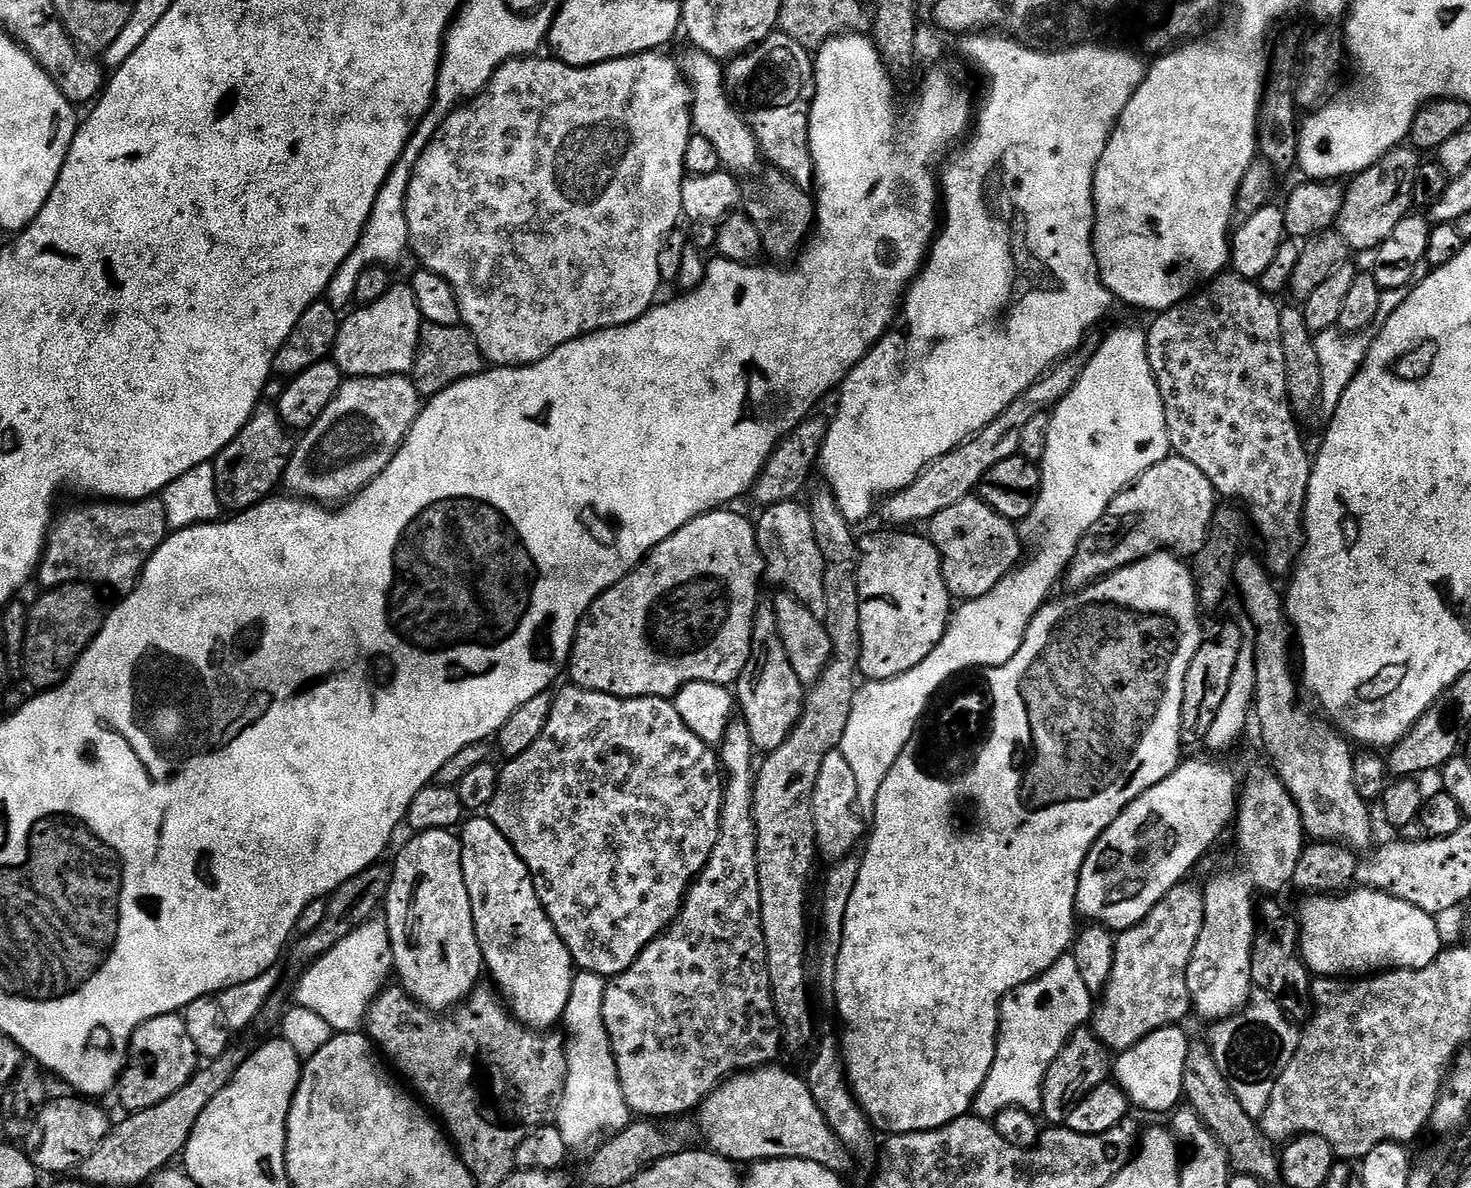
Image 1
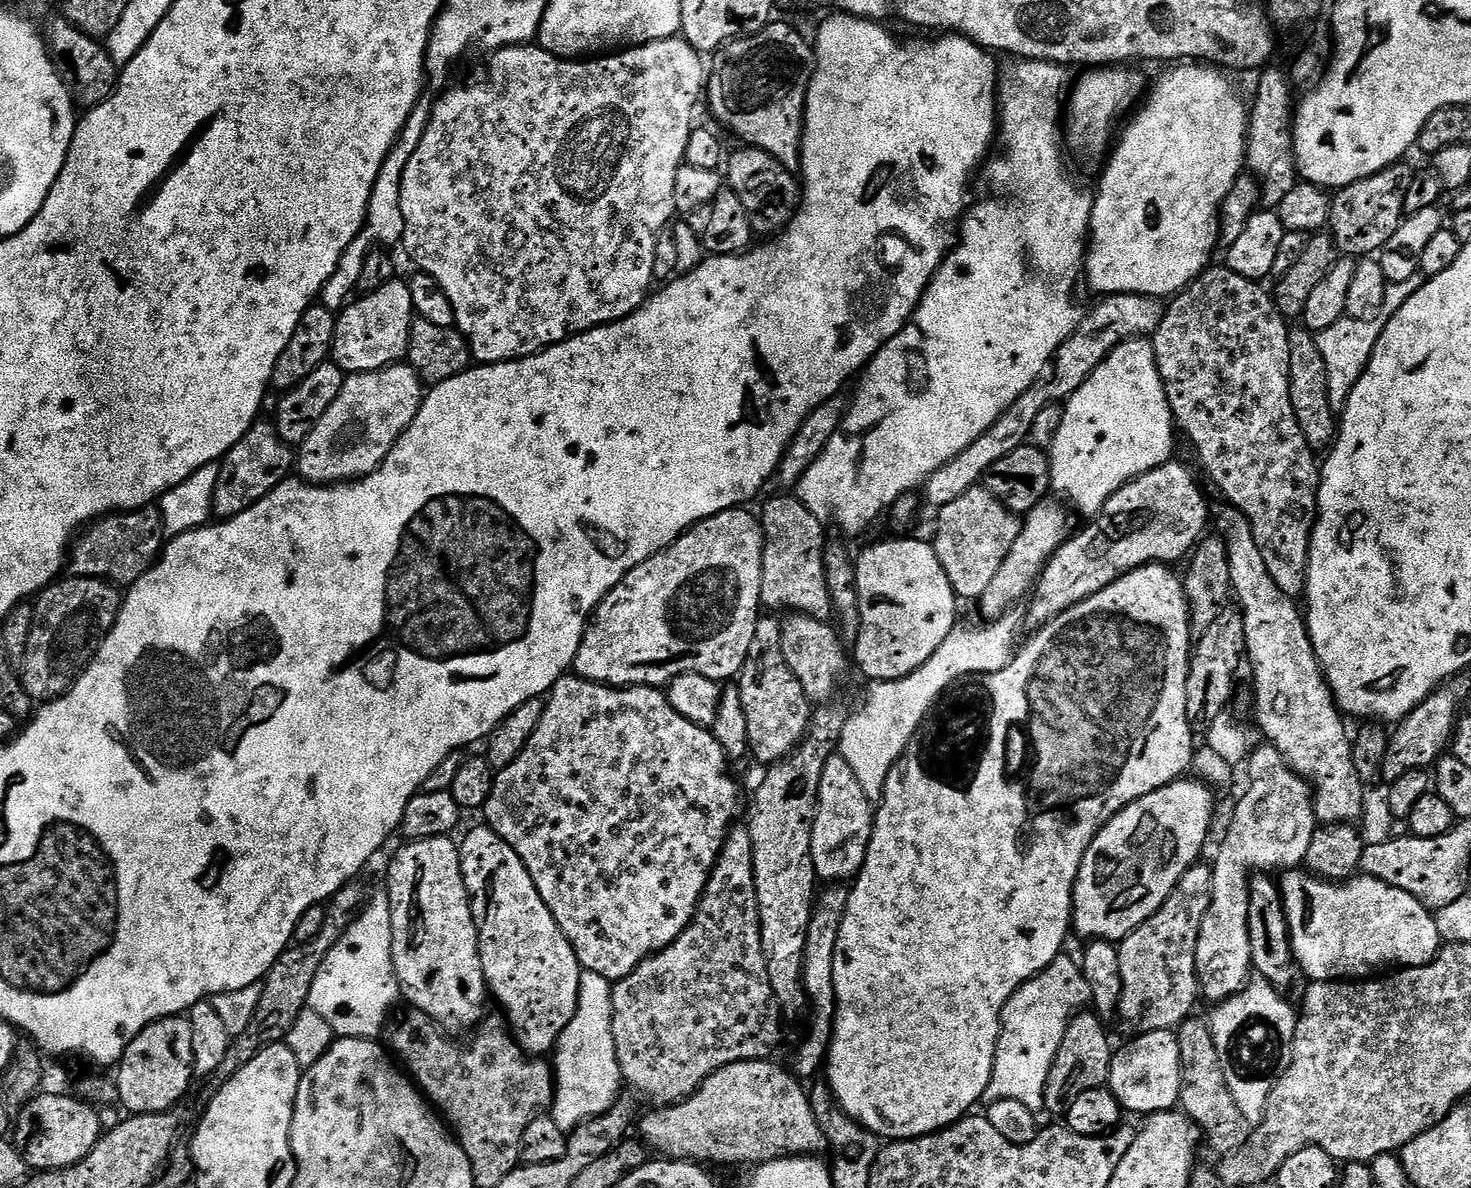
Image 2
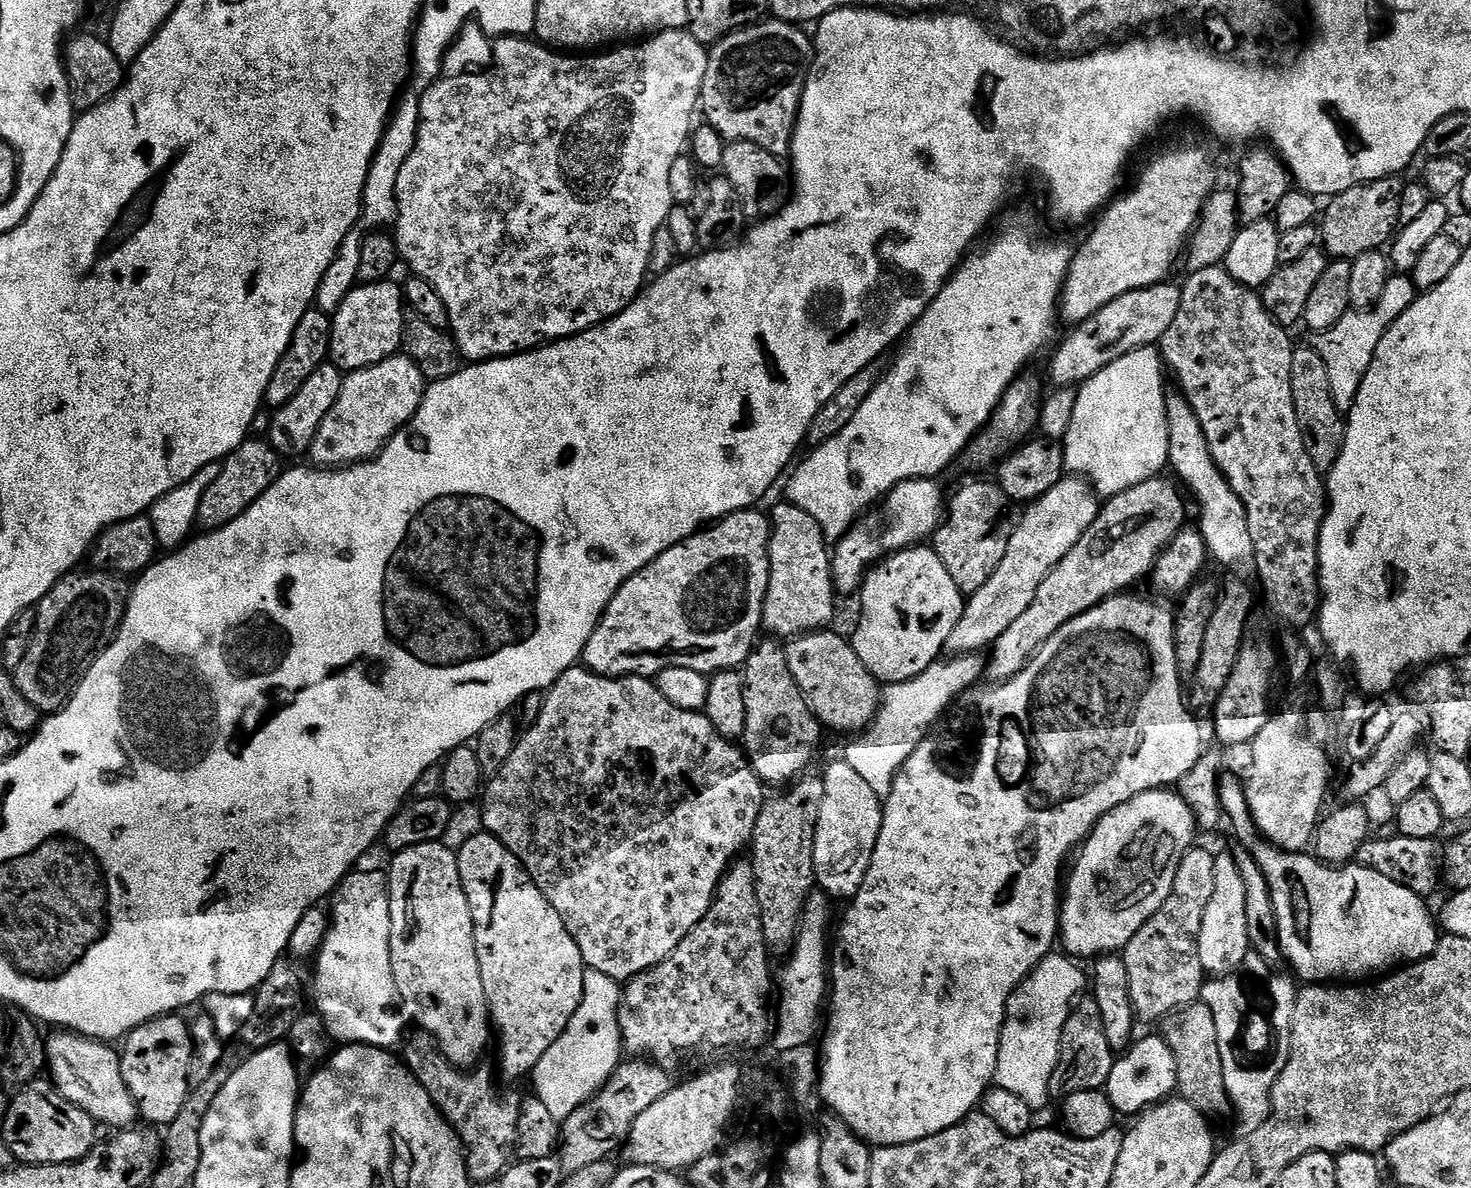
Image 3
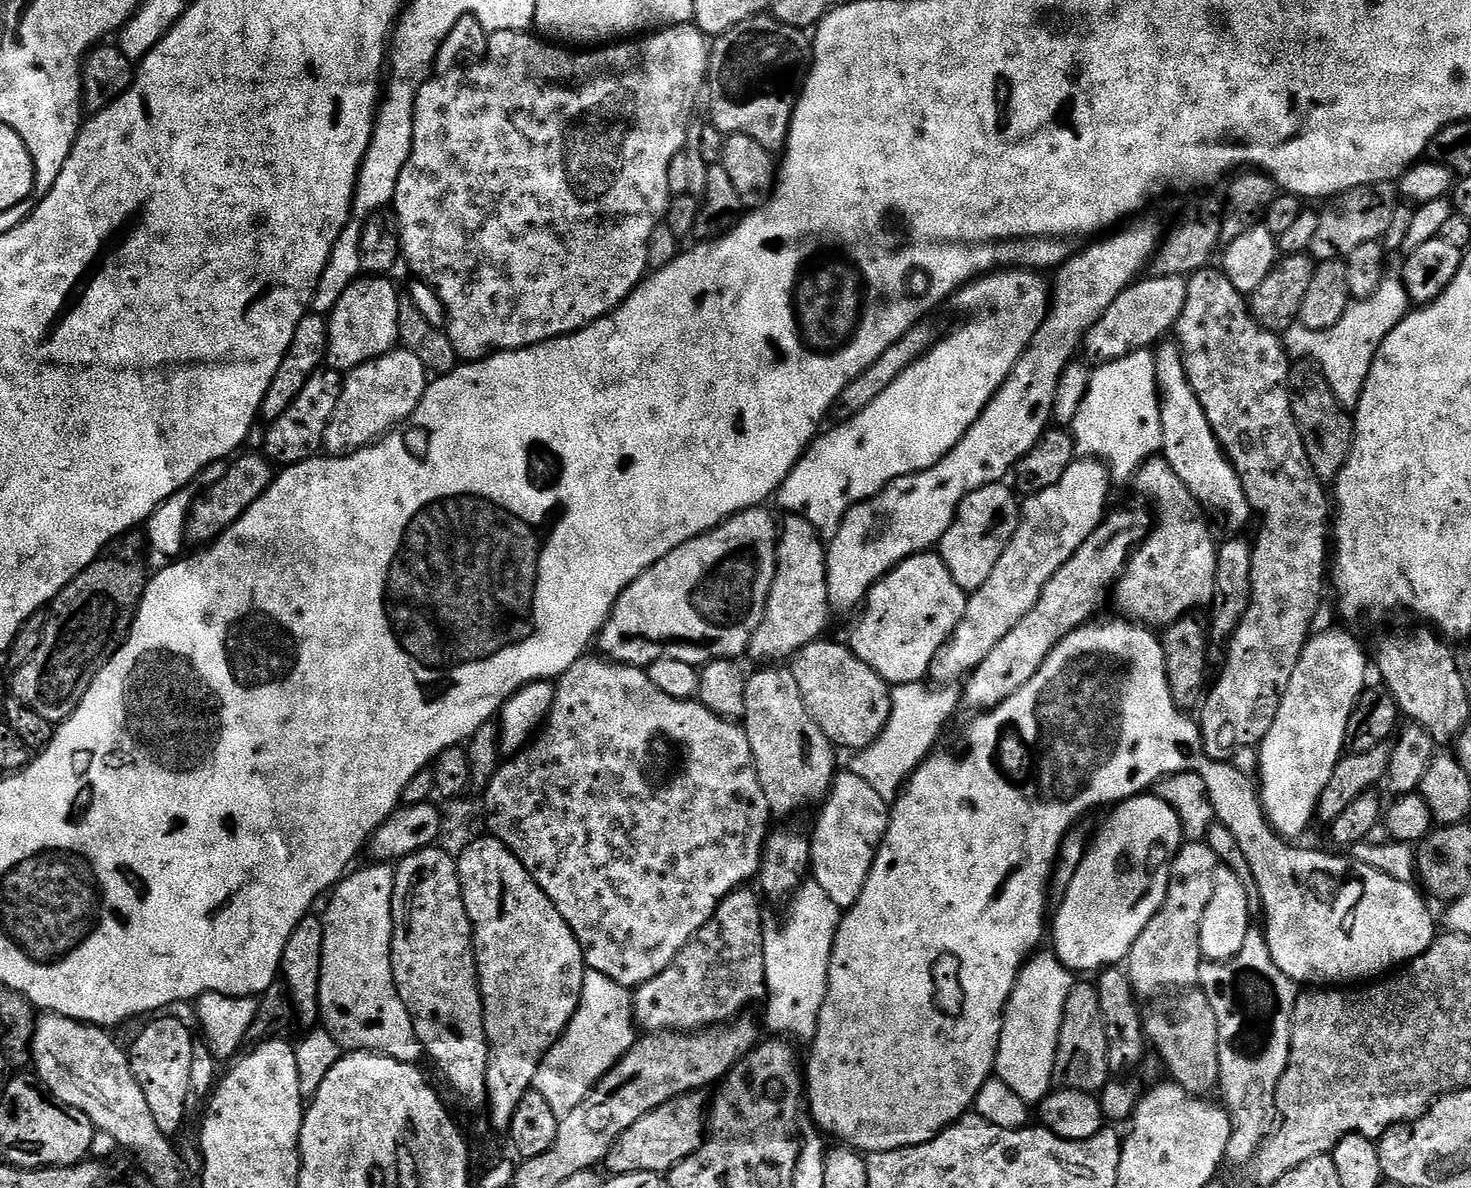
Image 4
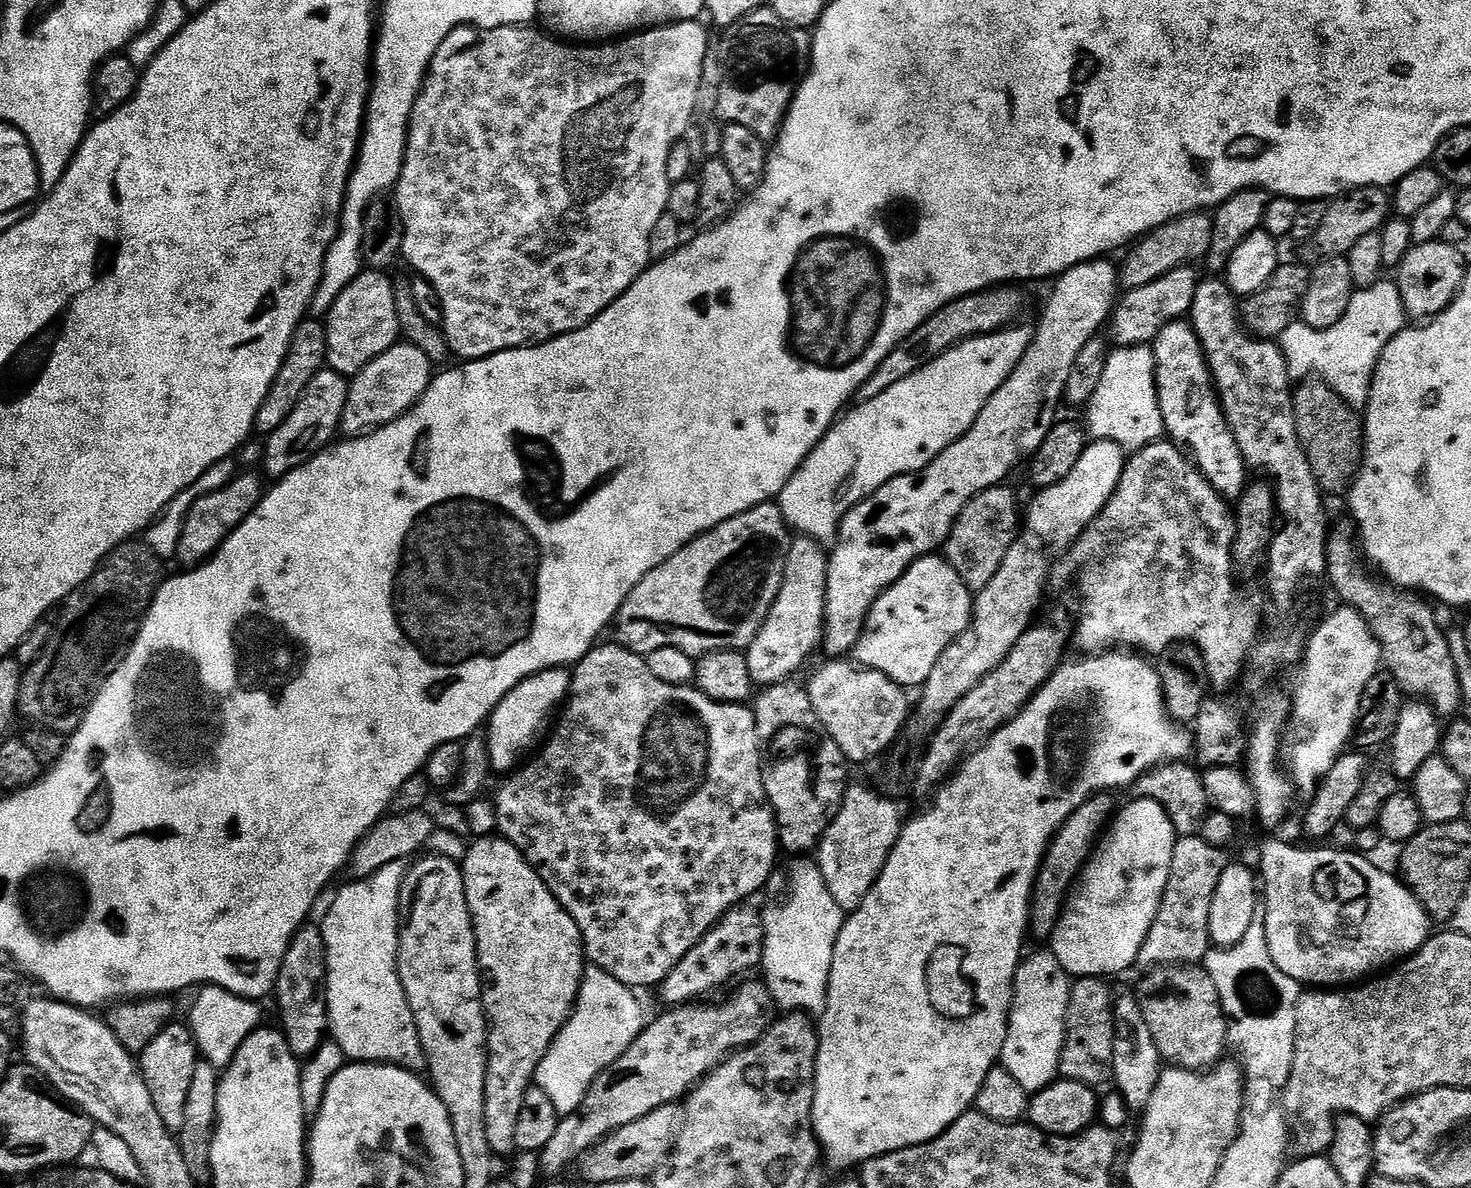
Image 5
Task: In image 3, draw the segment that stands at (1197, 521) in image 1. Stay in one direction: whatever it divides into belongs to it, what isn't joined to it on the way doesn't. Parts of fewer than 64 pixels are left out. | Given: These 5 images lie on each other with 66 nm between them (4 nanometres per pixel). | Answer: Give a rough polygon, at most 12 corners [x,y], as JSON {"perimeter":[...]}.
{"perimeter":[[1175,479],[1111,497],[991,645],[1007,682],[1147,577],[1188,508]]}

